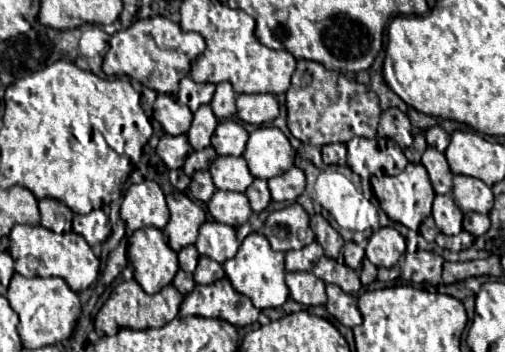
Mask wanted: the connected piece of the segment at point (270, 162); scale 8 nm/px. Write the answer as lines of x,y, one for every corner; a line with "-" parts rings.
259,127
249,135
243,159
253,177
271,179
293,167
295,151
277,127

